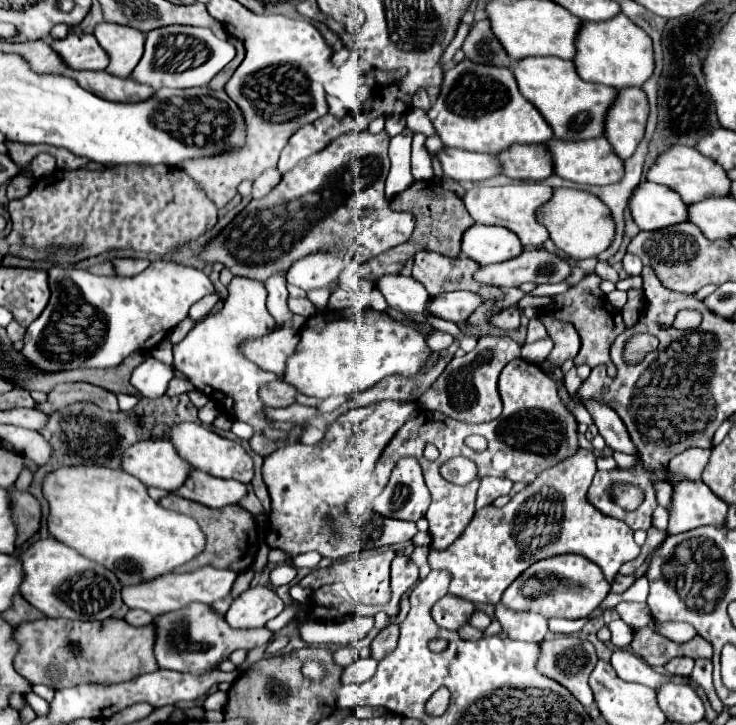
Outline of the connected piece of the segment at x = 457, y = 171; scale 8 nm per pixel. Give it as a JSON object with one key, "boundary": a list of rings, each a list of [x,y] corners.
{"boundary":[[[441,149],[437,153],[445,177],[451,177],[459,183],[463,181],[481,181],[501,173],[501,163],[485,153],[471,153],[463,149]]]}

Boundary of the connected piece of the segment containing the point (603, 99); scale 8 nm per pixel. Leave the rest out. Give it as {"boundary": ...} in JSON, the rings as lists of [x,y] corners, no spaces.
{"boundary":[[[527,57],[511,63],[511,71],[515,75],[519,93],[531,101],[545,121],[551,125],[553,135],[557,139],[577,141],[577,139],[593,139],[603,137],[603,121],[605,113],[611,107],[617,91],[607,85],[587,83],[583,81],[573,61],[565,61],[559,57]]]}

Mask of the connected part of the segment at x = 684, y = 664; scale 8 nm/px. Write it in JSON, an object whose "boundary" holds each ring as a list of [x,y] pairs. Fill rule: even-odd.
{"boundary":[[[675,657],[675,659],[671,659],[665,665],[665,669],[671,675],[683,675],[683,677],[687,677],[691,673],[691,669],[693,669],[693,659],[689,659],[689,657]]]}

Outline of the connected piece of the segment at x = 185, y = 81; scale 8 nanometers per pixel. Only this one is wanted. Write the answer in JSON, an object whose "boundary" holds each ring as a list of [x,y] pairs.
{"boundary":[[[169,25],[169,27],[153,29],[147,33],[145,53],[143,53],[143,57],[131,77],[143,85],[151,85],[153,89],[203,87],[233,57],[235,57],[235,47],[229,41],[217,39],[209,29],[187,27],[187,25]]]}

